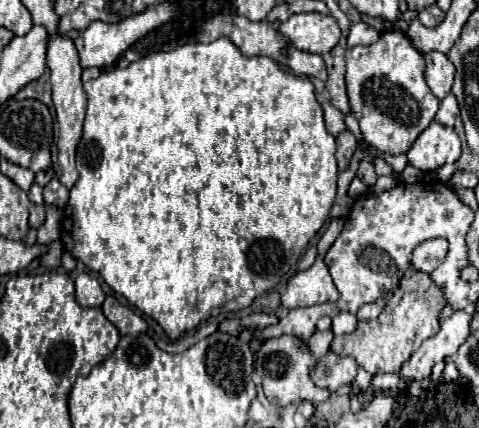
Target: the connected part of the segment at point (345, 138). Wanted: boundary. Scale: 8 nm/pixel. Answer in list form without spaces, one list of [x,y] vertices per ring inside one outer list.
[[[344,131],[344,133],[340,133],[338,137],[336,137],[336,145],[338,145],[338,149],[336,149],[336,159],[338,159],[338,167],[340,167],[340,171],[346,171],[348,169],[348,165],[350,165],[350,159],[352,159],[352,155],[354,155],[354,151],[356,151],[356,139],[354,139],[354,135],[350,133],[350,131]]]

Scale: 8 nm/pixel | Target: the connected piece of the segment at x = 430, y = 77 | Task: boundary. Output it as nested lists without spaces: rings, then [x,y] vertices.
[[[426,53],[426,83],[438,99],[444,99],[450,93],[454,83],[454,67],[444,53]]]

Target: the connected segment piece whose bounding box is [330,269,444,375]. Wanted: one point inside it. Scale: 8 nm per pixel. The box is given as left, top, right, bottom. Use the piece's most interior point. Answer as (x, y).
(381, 346)

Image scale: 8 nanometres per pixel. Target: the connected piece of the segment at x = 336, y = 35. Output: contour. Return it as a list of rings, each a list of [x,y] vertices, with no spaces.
[[[298,13],[278,25],[280,35],[300,51],[328,53],[340,39],[340,27],[332,15]]]

